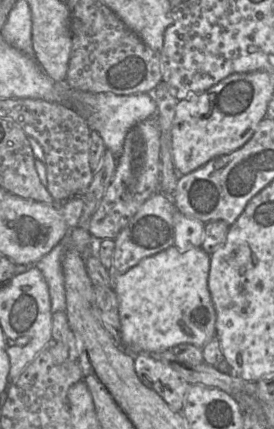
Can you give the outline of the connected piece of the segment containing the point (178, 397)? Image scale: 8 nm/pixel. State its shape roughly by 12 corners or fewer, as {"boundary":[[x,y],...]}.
{"boundary":[[142,352],[134,368],[172,410],[182,412],[190,384]]}

